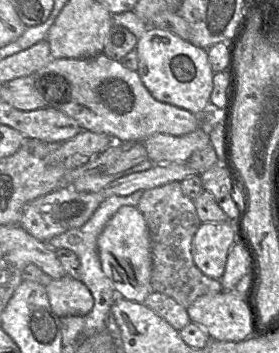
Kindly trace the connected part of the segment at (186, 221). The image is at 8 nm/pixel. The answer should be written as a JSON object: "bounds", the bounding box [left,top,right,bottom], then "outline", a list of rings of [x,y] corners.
{"bounds":[137,181,223,308],"outline":[[[174,181],[143,191],[137,205],[150,233],[153,291],[174,299],[185,308],[200,296],[223,290],[219,280],[204,275],[193,261],[191,244],[202,223],[193,201],[184,195],[181,183]]]}

